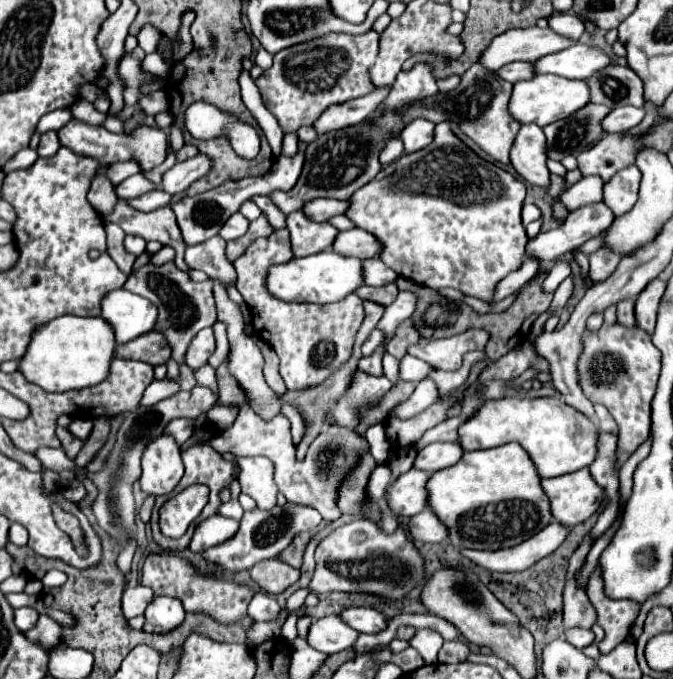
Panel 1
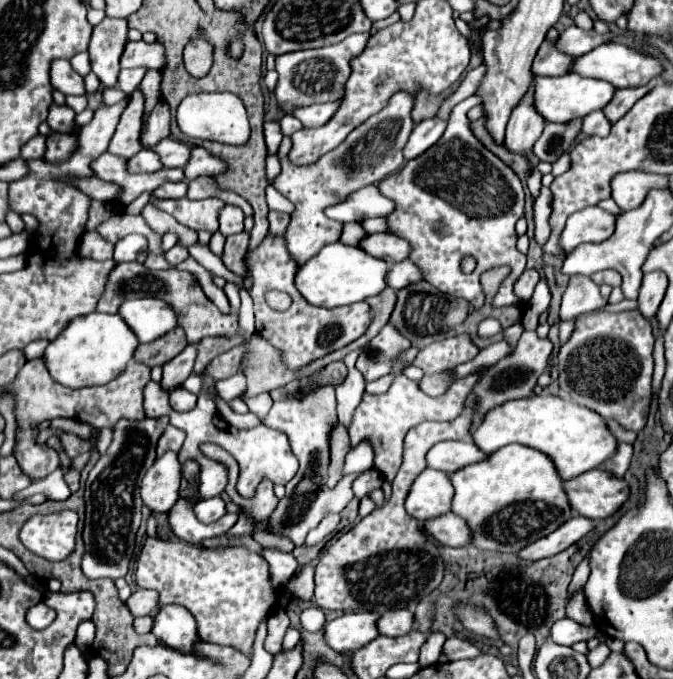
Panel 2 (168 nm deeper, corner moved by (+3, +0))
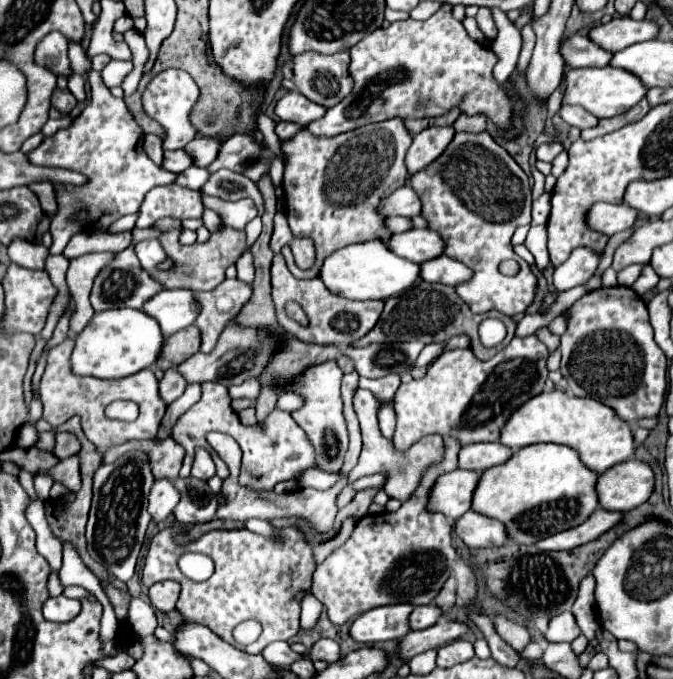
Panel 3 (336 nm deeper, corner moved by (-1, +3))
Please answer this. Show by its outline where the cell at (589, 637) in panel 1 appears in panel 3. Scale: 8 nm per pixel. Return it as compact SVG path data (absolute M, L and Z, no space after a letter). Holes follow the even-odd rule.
M571 611L551 617L549 627L545 631L545 639L551 643L571 643L579 635L581 635L581 631L579 631L579 625Z

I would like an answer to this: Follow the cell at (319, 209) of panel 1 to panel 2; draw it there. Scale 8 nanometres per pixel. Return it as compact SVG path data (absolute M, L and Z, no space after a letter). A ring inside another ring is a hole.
M367 186L347 196L347 200L325 208L325 216L339 222L357 222L373 216L387 216L393 206L395 204L389 198L381 196L375 186Z

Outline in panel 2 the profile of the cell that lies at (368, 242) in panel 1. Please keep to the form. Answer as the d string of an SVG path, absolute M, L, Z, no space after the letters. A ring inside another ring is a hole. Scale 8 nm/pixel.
M379 232L379 234L367 234L361 242L359 248L365 248L371 256L385 260L387 264L401 262L409 254L409 244L397 236L391 236L389 232Z

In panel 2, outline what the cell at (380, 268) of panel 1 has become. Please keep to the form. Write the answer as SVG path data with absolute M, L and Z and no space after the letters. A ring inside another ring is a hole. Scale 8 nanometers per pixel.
M403 260L399 264L391 264L391 272L387 272L387 284L393 290L399 290L399 288L409 286L409 284L419 282L419 280L421 280L421 272L409 260Z

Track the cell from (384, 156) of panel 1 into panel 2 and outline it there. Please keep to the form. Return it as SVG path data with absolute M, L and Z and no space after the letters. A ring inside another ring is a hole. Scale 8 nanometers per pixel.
M397 92L395 96L391 96L391 100L381 112L371 116L371 120L363 122L335 150L327 152L323 158L319 158L315 164L309 166L295 166L287 160L291 138L287 136L283 138L281 148L277 152L281 158L281 174L273 180L273 188L295 204L295 212L291 214L291 224L285 232L285 238L287 248L291 256L297 260L297 264L305 264L325 244L337 242L341 236L343 224L329 220L323 214L325 206L345 200L347 194L367 184L379 184L385 176L397 172L405 164L403 146L407 144L407 138L415 126L411 118L413 104L415 96L411 96L411 92Z

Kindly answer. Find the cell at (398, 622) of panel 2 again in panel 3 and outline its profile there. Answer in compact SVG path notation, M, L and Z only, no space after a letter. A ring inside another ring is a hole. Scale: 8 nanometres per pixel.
M425 605L425 607L415 607L415 611L409 617L411 629L427 629L435 625L435 621L443 615L443 609L437 605Z

